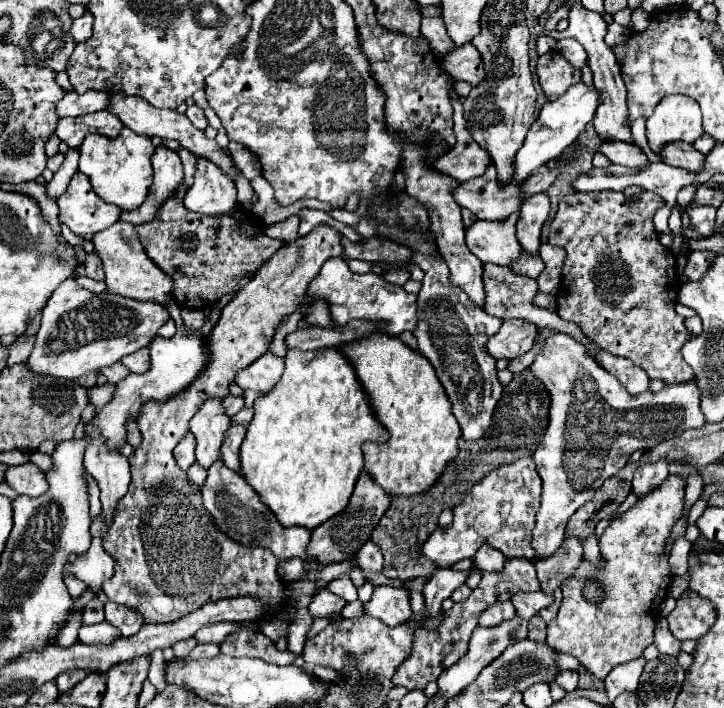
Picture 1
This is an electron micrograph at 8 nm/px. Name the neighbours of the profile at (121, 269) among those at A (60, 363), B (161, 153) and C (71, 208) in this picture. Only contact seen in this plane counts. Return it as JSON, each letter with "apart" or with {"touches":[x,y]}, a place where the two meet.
{"A":{"touches":[134,298]},"B":{"touches":[126,222]},"C":{"touches":[106,227]}}

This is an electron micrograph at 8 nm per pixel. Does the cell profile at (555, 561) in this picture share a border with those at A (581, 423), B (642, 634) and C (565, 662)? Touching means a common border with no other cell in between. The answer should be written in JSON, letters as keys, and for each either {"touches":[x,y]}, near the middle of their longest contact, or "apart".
{"A":{"touches":[552,554]},"B":{"touches":[572,576]},"C":"apart"}

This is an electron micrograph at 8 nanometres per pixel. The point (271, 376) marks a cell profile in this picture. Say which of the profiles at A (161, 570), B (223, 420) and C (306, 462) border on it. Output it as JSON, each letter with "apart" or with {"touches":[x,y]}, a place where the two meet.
{"A":{"touches":[250,364]},"B":"apart","C":{"touches":[279,379]}}

